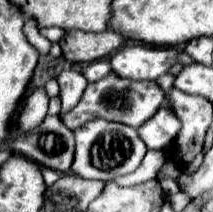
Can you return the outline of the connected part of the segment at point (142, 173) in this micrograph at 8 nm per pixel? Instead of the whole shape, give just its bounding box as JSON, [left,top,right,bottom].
[114,150,166,186]

